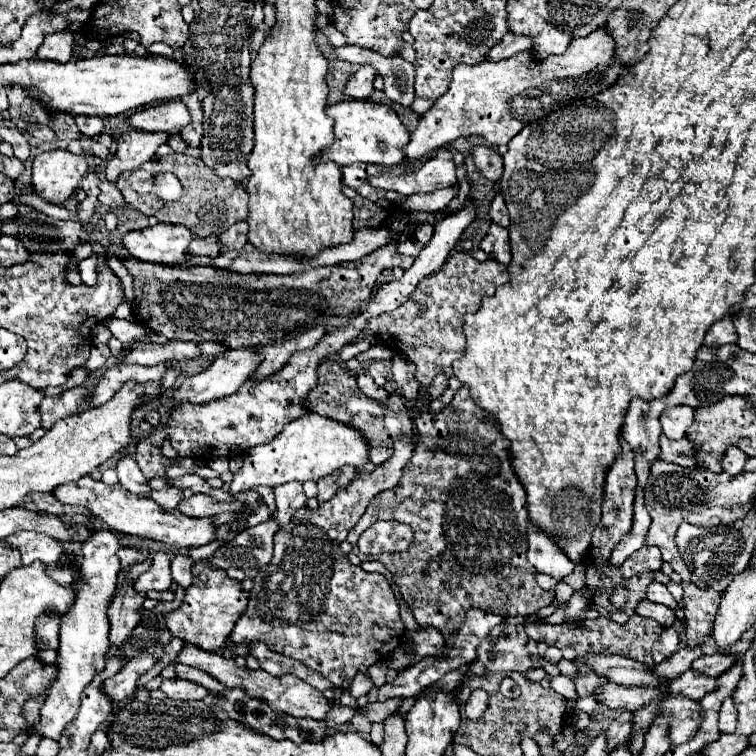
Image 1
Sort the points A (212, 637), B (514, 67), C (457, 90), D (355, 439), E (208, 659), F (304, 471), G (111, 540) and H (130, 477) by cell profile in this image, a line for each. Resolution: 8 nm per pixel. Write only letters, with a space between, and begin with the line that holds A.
A
B C
D F
E
G
H

